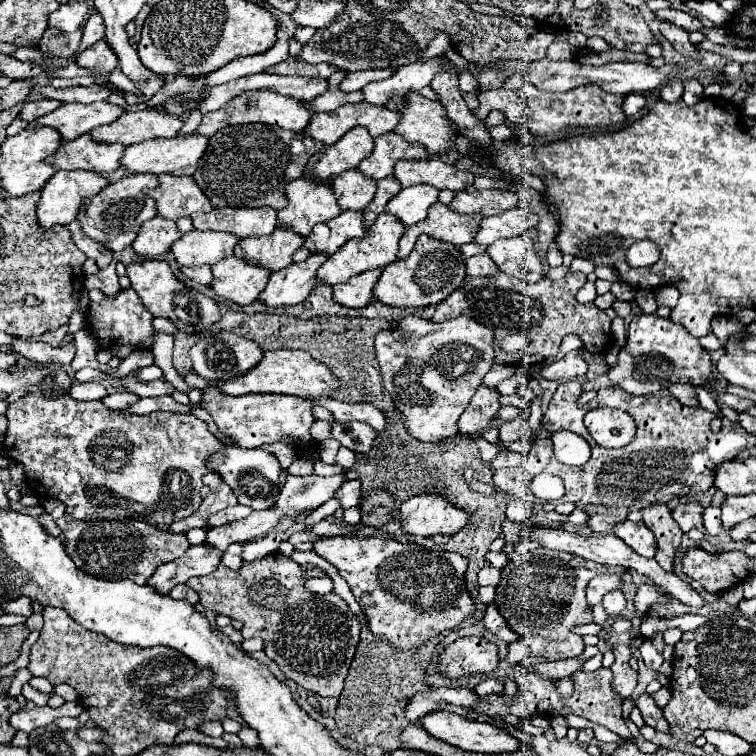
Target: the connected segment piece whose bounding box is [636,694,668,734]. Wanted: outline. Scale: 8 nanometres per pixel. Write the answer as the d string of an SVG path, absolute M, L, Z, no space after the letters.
M650 694L638 696L636 708L640 710L640 714L642 714L642 718L644 718L644 722L646 722L648 726L652 726L652 728L658 730L658 732L666 732L666 734L668 734L668 722L664 720L662 710L656 706L656 702L654 702L654 698L652 698Z

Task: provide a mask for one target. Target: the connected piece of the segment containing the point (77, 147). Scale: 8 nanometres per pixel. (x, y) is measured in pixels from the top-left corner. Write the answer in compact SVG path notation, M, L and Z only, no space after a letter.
M84 134L68 144L60 144L56 154L48 156L48 162L56 170L90 170L96 174L110 174L120 168L120 156L124 146L120 144L96 144L90 134Z

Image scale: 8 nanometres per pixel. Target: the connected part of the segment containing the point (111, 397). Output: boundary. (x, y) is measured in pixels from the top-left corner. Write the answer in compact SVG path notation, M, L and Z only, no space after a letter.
M114 392L114 394L108 394L108 396L104 396L100 402L104 404L104 406L108 406L110 410L120 410L120 408L124 408L124 406L128 406L128 404L132 404L132 402L136 402L138 398L134 396L134 394L130 394L130 392Z

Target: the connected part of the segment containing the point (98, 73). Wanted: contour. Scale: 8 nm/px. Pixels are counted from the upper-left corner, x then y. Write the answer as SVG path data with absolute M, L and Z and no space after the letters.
M100 40L92 48L80 52L76 56L76 64L86 70L92 70L94 82L102 86L102 84L108 84L108 76L118 66L118 60L116 60L116 54L112 52L112 48L108 48L106 40Z

